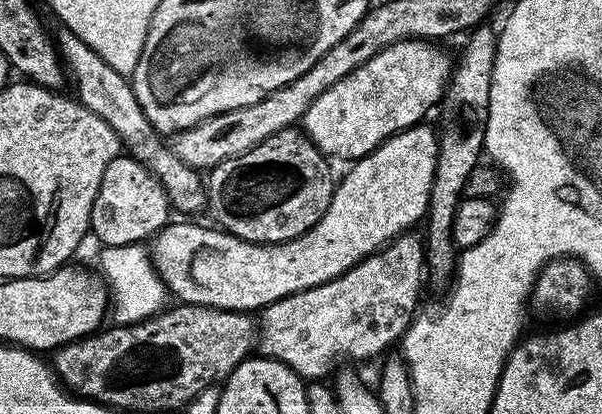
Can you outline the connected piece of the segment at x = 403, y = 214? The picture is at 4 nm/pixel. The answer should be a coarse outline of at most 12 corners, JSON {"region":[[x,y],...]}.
{"region":[[438,134],[389,137],[277,245],[177,219],[151,241],[187,305],[260,311],[426,216]]}

